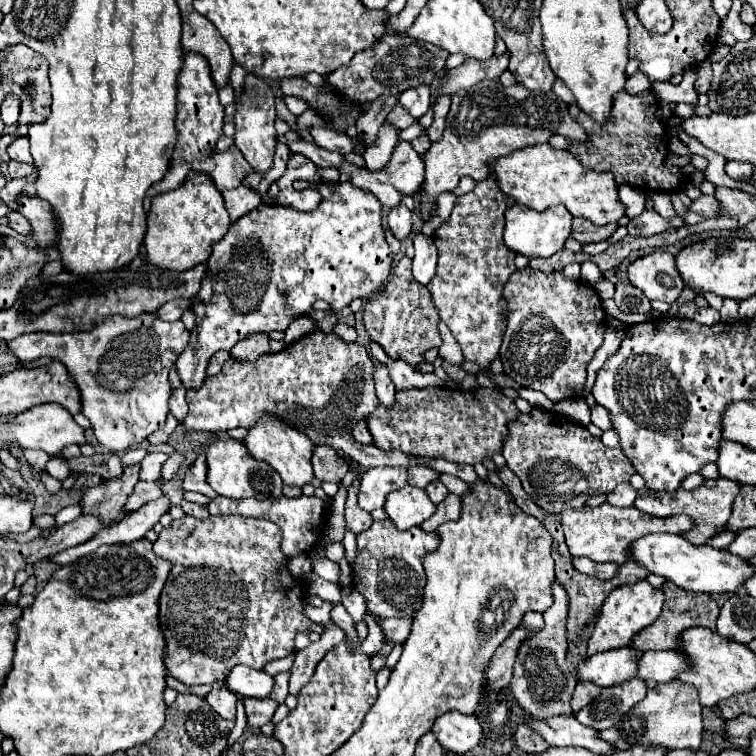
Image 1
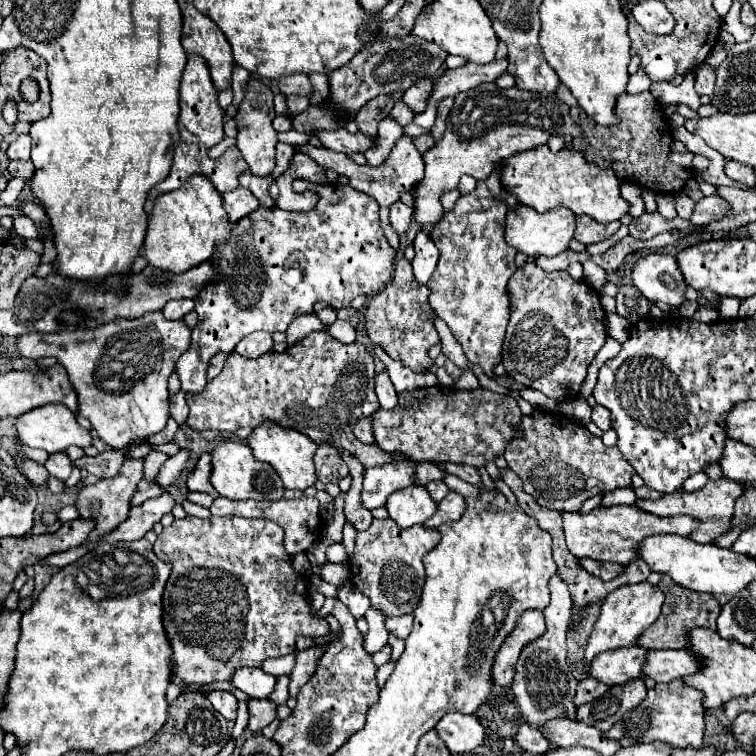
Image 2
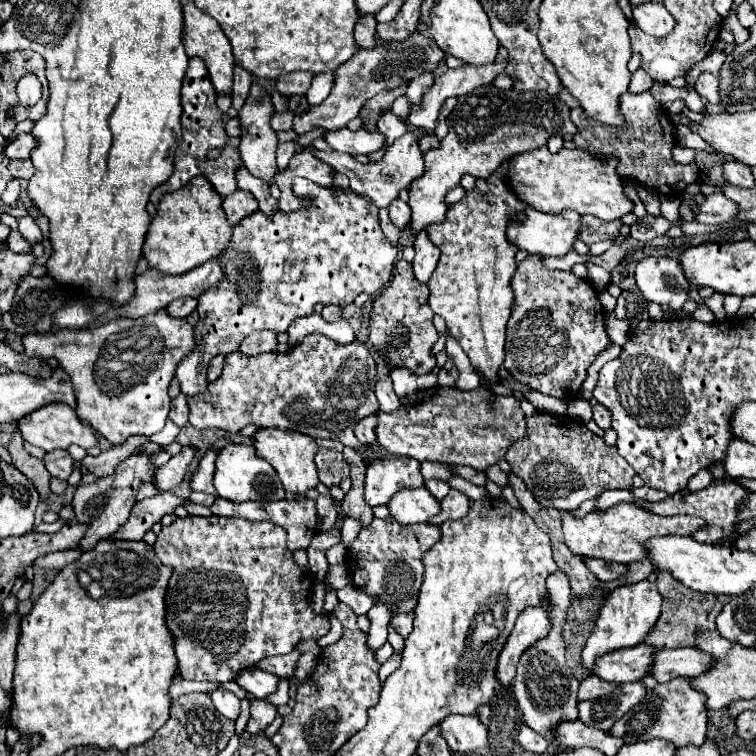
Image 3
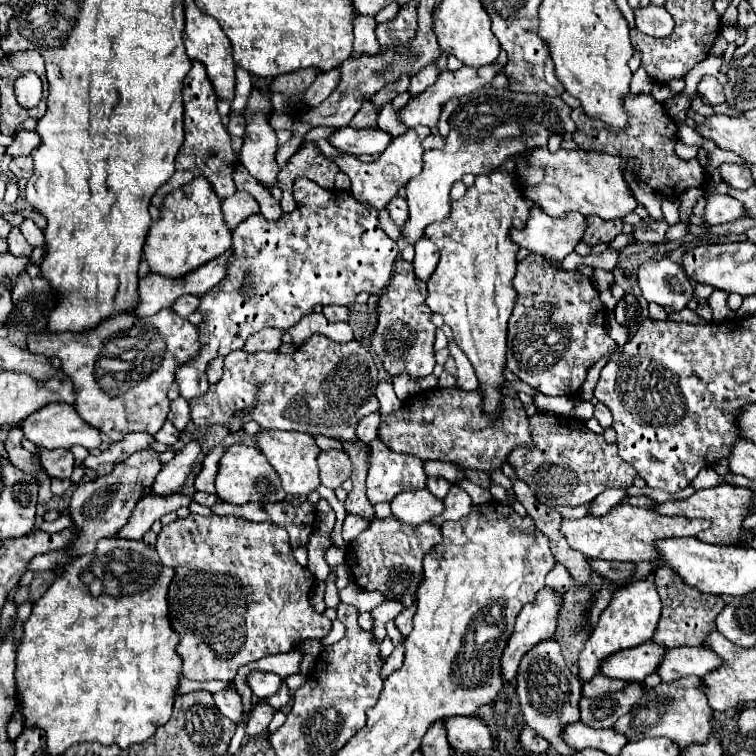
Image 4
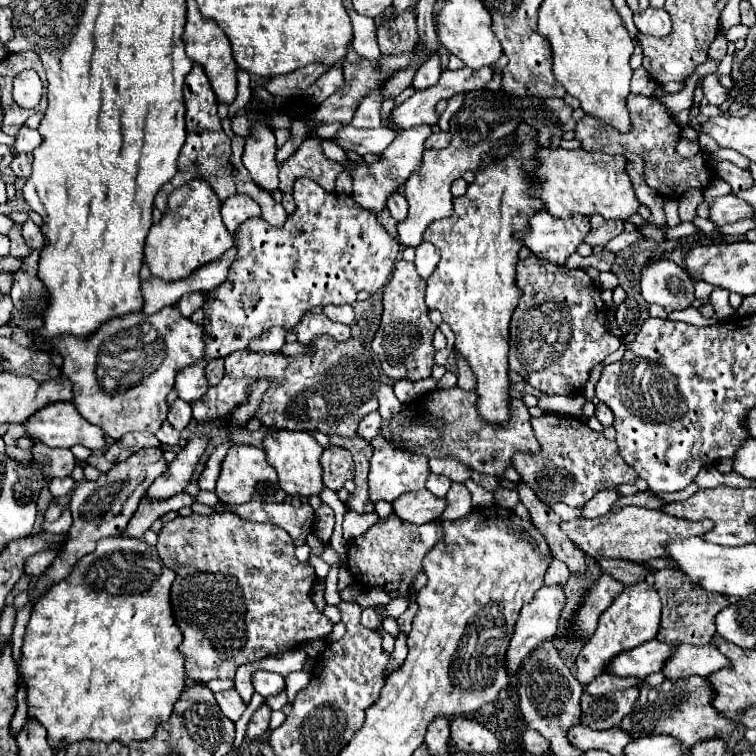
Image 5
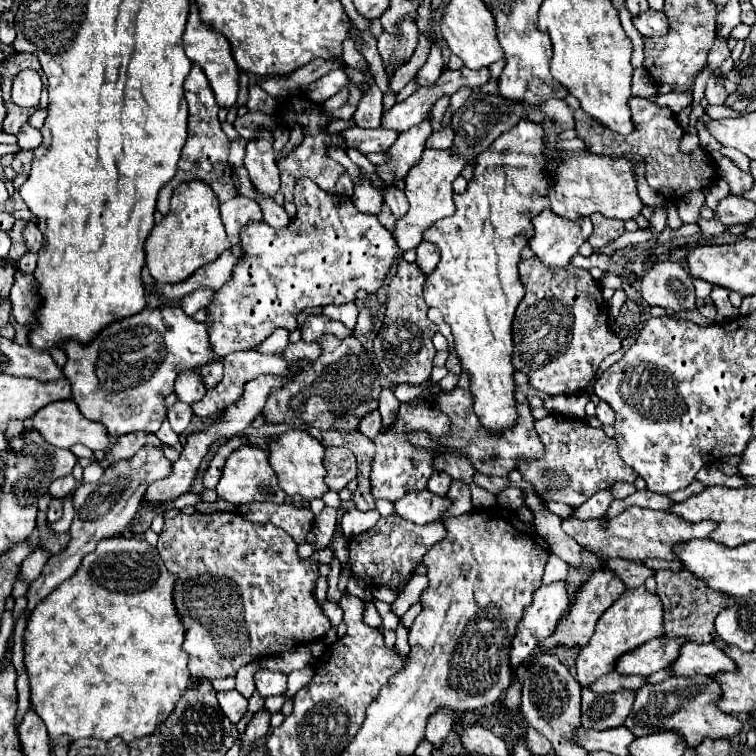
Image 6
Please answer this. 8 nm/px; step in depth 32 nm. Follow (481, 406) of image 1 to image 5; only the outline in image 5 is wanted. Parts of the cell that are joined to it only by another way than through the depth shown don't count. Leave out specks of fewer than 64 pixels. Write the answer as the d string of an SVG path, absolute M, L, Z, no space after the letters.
M458 386L448 390L430 390L412 402L416 410L414 418L420 414L428 418L438 418L444 422L442 428L408 422L406 414L398 412L396 418L388 418L388 422L382 422L380 434L388 436L400 450L408 448L426 458L458 458L458 462L464 462L472 470L482 474L492 474L492 476L504 474L504 468L512 464L510 458L516 450L524 450L532 454L540 450L530 426L528 408L522 400L512 398L512 422L508 422L508 426L488 426L484 418L480 418L476 410L476 402L478 398L474 390L468 392Z

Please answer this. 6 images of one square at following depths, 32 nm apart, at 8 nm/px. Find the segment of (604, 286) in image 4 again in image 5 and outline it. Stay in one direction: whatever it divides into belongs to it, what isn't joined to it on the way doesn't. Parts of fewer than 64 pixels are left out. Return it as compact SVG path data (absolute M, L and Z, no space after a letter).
M600 272L600 276L598 276L598 288L600 290L612 290L614 286L618 286L618 278L612 272Z

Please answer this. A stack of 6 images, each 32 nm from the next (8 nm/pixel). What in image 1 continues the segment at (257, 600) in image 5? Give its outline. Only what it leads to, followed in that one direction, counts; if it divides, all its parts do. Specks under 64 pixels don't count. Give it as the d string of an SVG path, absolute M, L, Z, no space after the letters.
M236 514L208 516L204 520L184 516L162 528L154 542L154 552L170 560L172 570L160 594L158 622L166 644L164 666L172 678L186 686L198 686L224 680L234 664L264 670L270 660L280 660L294 652L296 632L314 630L322 634L324 628L302 614L304 584L290 576L288 558L280 550L280 538L282 534L276 524Z

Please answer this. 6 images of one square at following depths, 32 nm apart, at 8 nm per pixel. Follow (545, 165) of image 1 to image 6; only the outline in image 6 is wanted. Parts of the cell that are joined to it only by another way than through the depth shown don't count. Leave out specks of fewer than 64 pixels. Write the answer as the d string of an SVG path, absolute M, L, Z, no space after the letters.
M544 150L544 156L548 162L558 160L558 166L546 170L552 178L552 186L548 190L550 198L550 210L562 218L580 218L590 216L594 212L604 214L606 218L620 218L628 220L640 214L640 208L644 206L636 192L636 182L632 176L632 162L626 158L610 158L610 156L598 156L588 150L578 152L566 152L566 150Z

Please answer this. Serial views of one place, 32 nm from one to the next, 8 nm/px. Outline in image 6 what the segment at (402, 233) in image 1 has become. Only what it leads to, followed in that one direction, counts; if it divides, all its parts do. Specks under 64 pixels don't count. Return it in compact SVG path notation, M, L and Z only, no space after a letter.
M390 188L386 192L386 200L384 202L390 206L390 210L392 210L392 214L394 214L396 220L402 218L408 212L408 200L406 200L404 192L398 190L398 188Z

